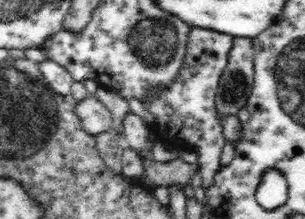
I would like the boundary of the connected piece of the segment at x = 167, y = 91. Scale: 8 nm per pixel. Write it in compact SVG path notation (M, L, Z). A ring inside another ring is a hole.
M192 28L188 36L188 50L184 59L184 66L180 76L173 80L172 84L162 85L157 91L152 91L149 99L144 99L142 104L152 116L154 125L158 129L173 128L174 135L183 140L191 141L199 153L197 164L203 178L201 186L204 190L214 182L214 177L220 168L220 156L222 147L227 139L223 136L223 124L218 111L216 111L216 90L220 78L226 69L232 48L232 36L214 32L214 30L202 30Z

